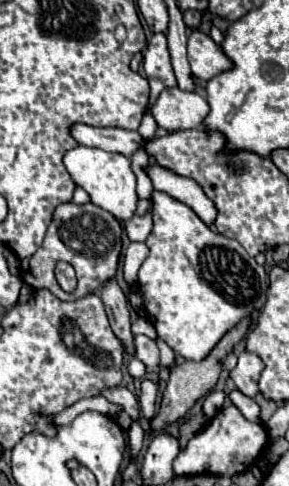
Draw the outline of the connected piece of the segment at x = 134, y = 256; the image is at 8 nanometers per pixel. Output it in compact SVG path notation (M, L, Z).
M132 242L128 246L126 258L124 258L124 278L128 284L138 282L138 268L146 256L148 256L148 246L144 242Z

